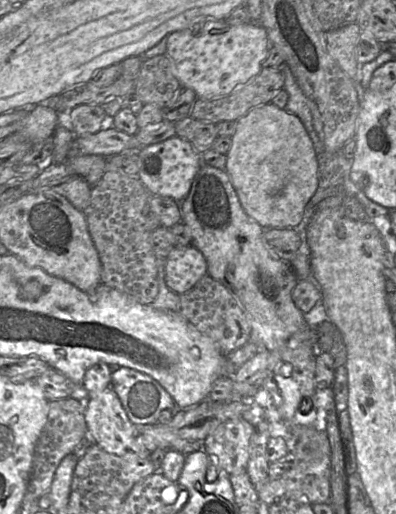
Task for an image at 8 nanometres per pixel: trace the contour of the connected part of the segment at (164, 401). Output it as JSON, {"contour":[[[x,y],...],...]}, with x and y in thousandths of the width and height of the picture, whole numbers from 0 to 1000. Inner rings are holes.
{"contour":[[[290,708],[275,712],[285,724],[280,753],[336,825],[399,823],[417,796],[432,796],[437,809],[467,798],[376,730]]]}

